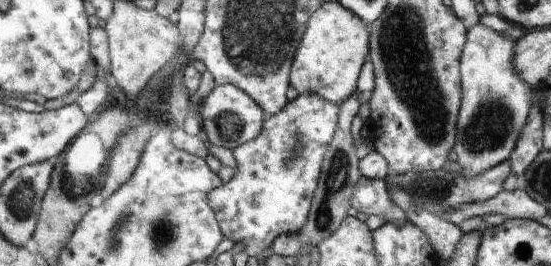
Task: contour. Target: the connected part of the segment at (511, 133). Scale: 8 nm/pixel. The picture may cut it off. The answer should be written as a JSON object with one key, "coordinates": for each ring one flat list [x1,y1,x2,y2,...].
{"coordinates":[[481,22,467,30,467,41,463,47,463,53,461,53,461,107,458,113,454,149,457,153,457,163,461,167,458,174,463,177,469,177,469,179,479,177,481,173,487,173,497,164,508,161,515,145,517,145,517,139,527,123,533,88,527,85,513,69,515,43,516,40,511,39,508,35,496,32]]}

